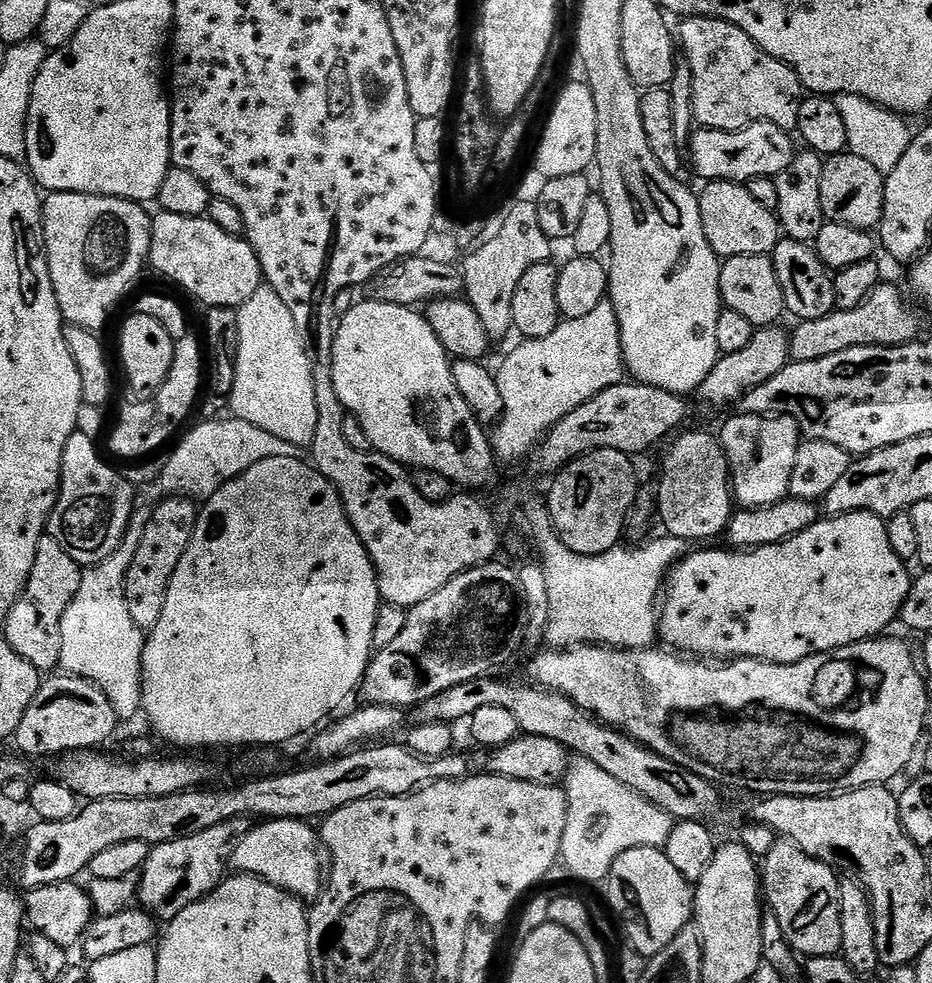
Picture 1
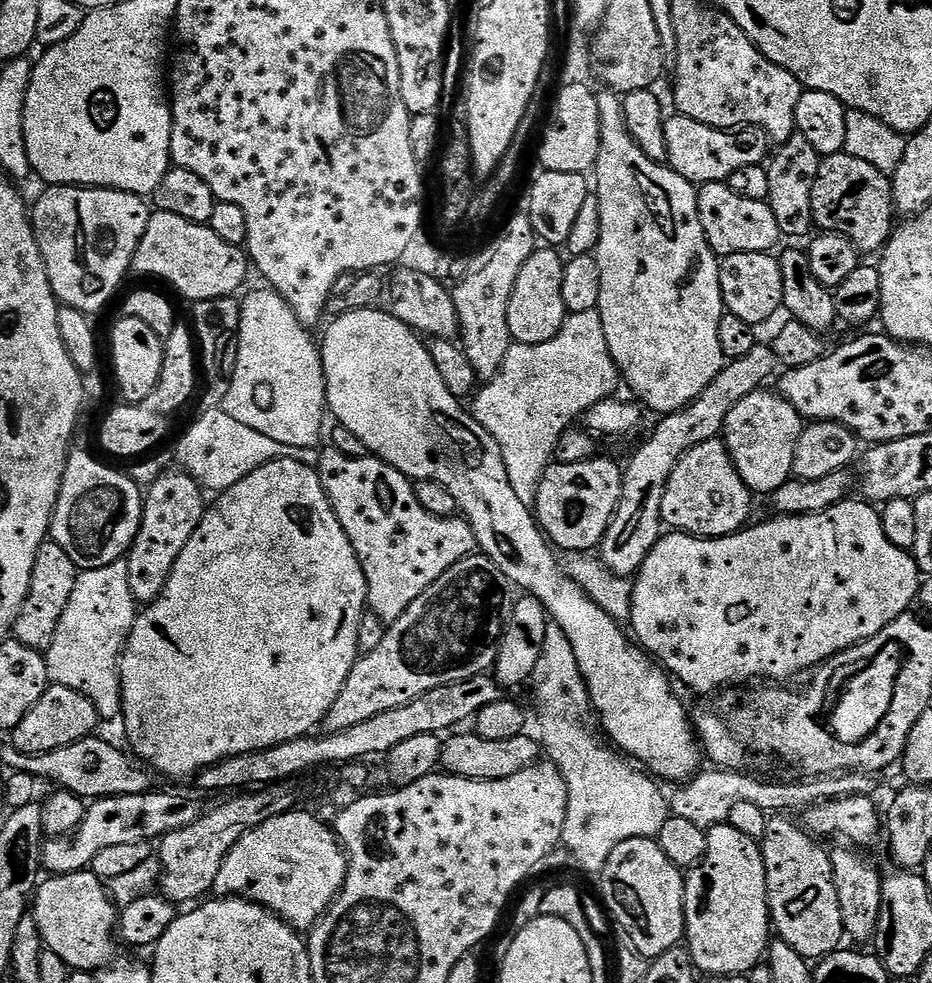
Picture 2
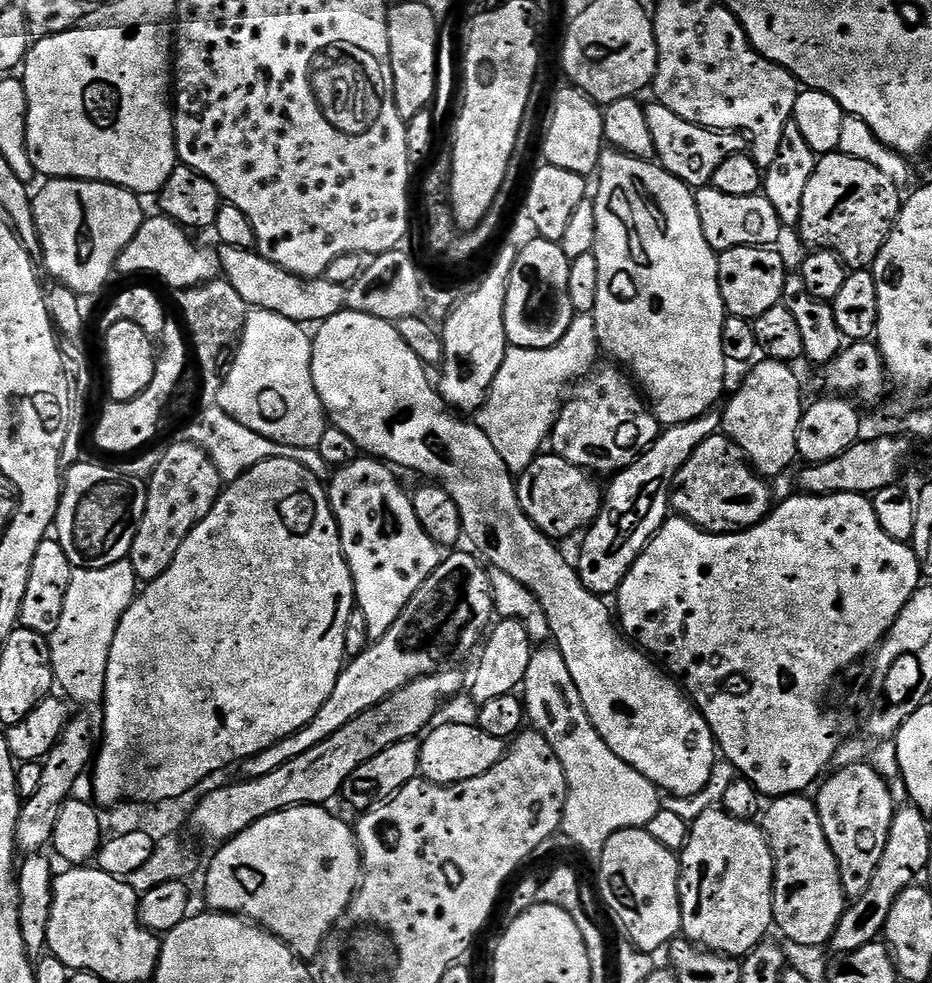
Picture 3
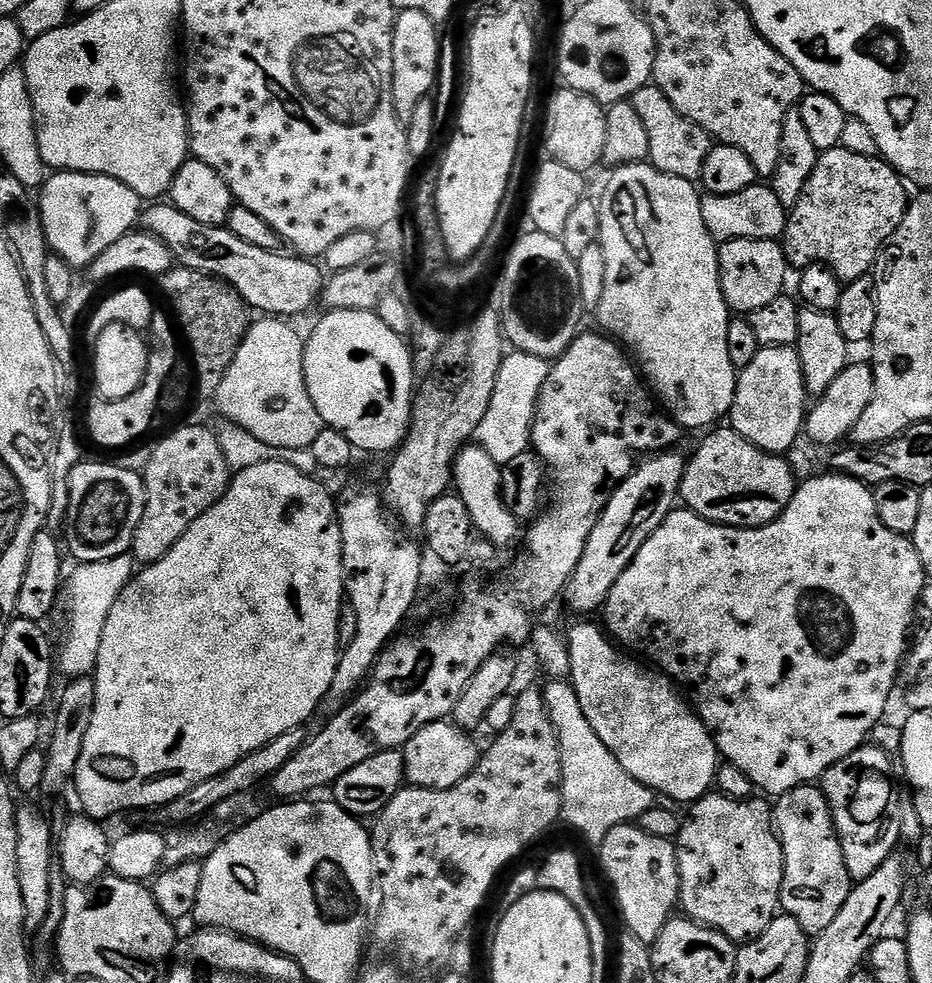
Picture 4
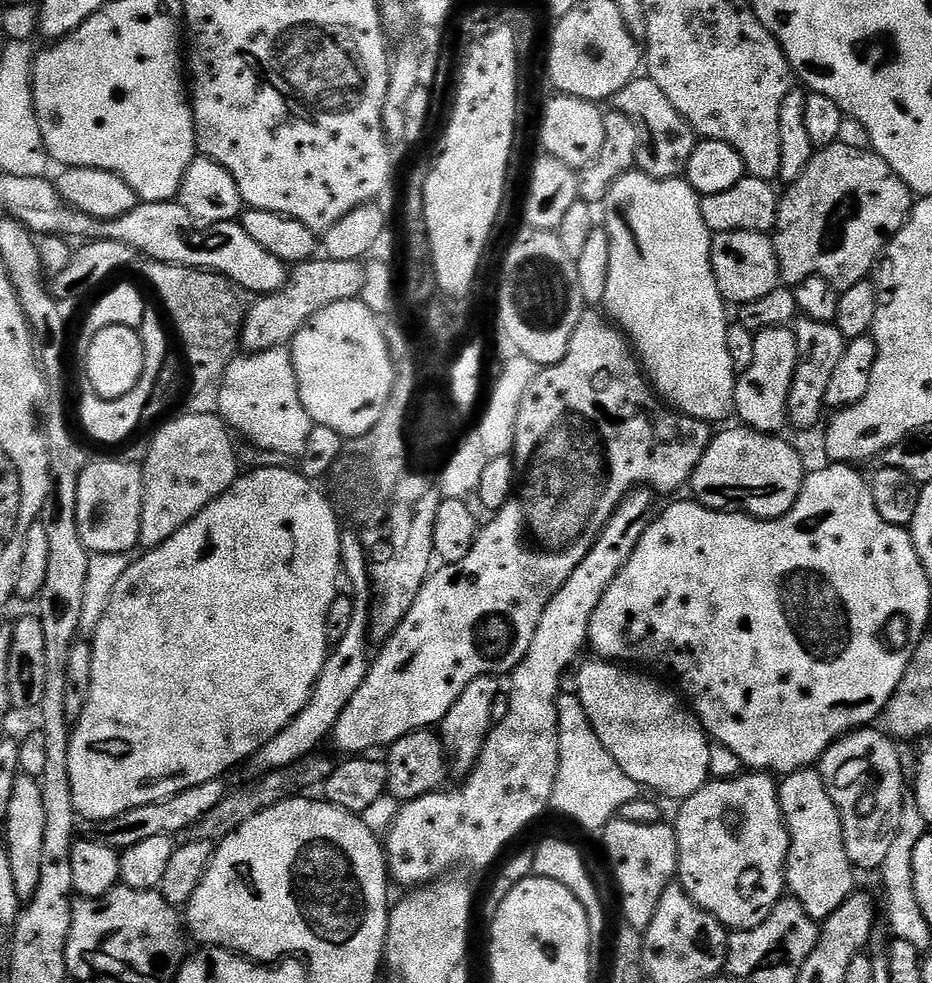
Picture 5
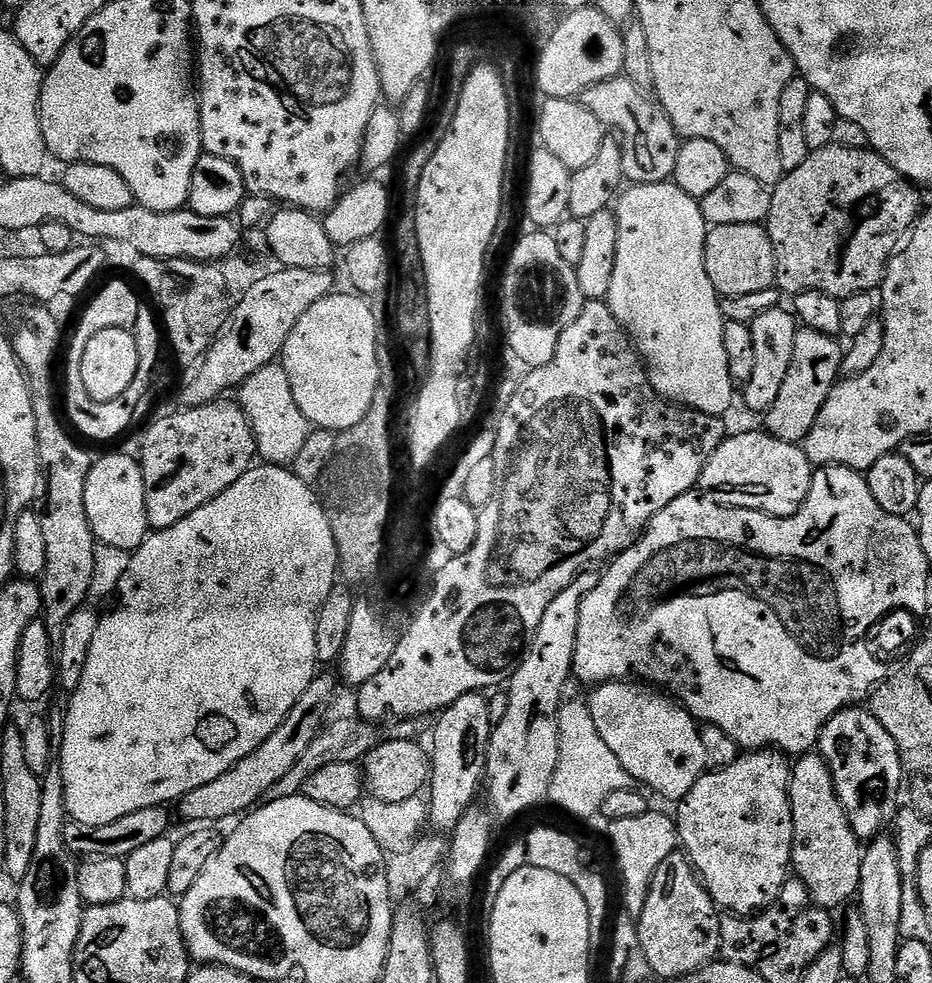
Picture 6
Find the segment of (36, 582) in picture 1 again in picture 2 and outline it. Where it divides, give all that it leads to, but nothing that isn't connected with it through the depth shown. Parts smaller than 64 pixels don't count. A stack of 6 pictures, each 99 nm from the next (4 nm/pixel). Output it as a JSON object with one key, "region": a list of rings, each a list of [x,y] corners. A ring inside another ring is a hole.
{"region":[[[45,542],[40,547],[38,558],[34,558],[28,597],[16,619],[15,639],[34,650],[47,653],[50,642],[54,642],[54,630],[58,630],[58,618],[62,618],[62,610],[66,610],[66,602],[70,602],[70,593],[74,591],[77,575],[78,570],[74,562],[70,562],[70,554],[66,554],[62,546]]]}

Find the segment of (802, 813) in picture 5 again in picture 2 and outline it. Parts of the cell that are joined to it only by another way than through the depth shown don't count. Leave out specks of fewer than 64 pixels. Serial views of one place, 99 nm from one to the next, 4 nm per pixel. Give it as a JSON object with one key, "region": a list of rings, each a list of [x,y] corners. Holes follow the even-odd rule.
{"region":[[[784,814],[771,817],[766,826],[766,834],[758,842],[760,853],[766,866],[766,886],[768,887],[768,910],[770,924],[775,935],[785,940],[798,954],[802,954],[809,962],[819,962],[831,952],[845,943],[846,933],[842,922],[842,910],[838,906],[838,890],[832,877],[832,858],[829,849],[824,849],[819,839],[813,836],[807,828],[796,824]]]}

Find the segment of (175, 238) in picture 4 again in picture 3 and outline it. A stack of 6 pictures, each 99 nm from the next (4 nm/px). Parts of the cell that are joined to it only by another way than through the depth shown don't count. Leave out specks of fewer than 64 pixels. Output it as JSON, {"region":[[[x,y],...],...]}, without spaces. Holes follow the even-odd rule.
{"region":[[[221,247],[220,266],[223,279],[229,280],[253,309],[265,308],[282,314],[282,318],[295,320],[297,324],[311,325],[311,320],[323,322],[348,308],[348,289],[345,285],[325,278],[295,276],[290,270],[270,262],[252,248]]]}

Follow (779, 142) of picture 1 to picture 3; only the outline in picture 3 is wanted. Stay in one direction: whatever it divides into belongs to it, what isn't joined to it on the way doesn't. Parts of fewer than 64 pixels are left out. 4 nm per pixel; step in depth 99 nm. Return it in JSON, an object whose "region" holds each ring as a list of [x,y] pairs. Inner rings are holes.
{"region":[[[659,102],[647,105],[646,122],[649,123],[650,132],[654,137],[656,160],[660,167],[693,190],[711,185],[714,170],[718,170],[718,166],[722,166],[722,162],[730,158],[730,154],[748,152],[750,148],[749,141],[741,133],[703,128],[674,114],[674,110],[668,110]]]}

